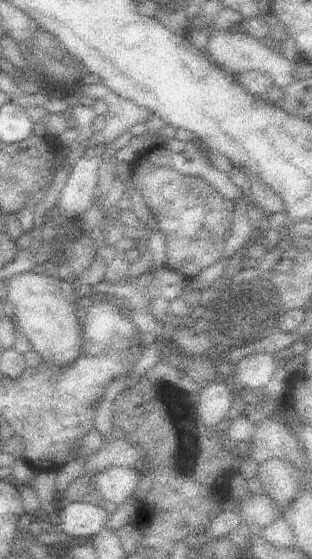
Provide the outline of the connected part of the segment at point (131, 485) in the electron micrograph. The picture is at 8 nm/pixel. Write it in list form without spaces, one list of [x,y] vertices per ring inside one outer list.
[[[112,466],[92,477],[106,502],[119,506],[140,491],[143,474],[124,466]]]

